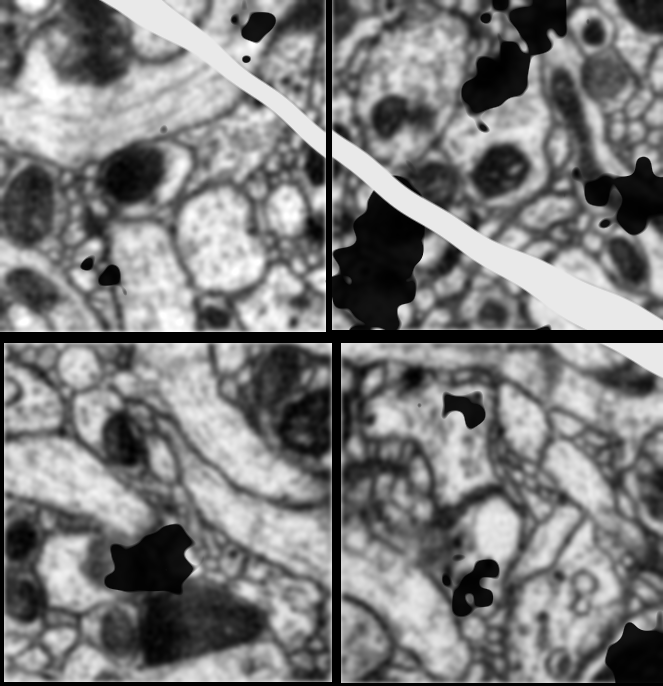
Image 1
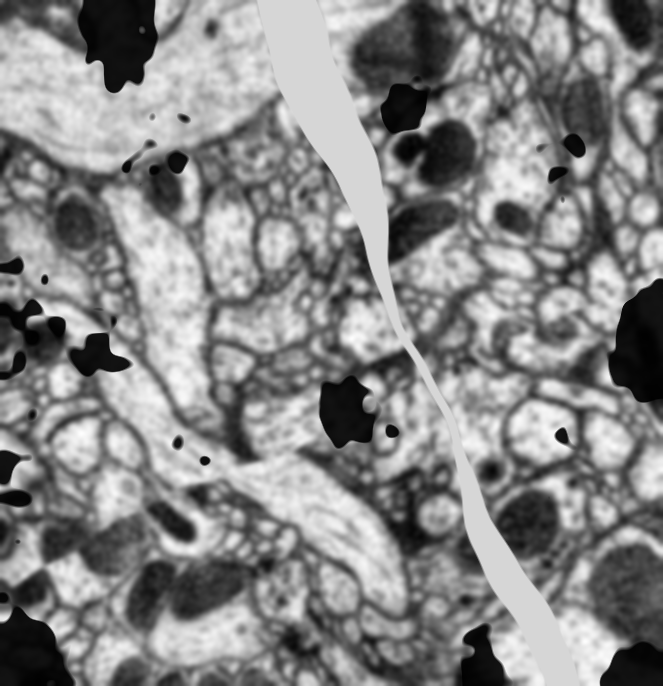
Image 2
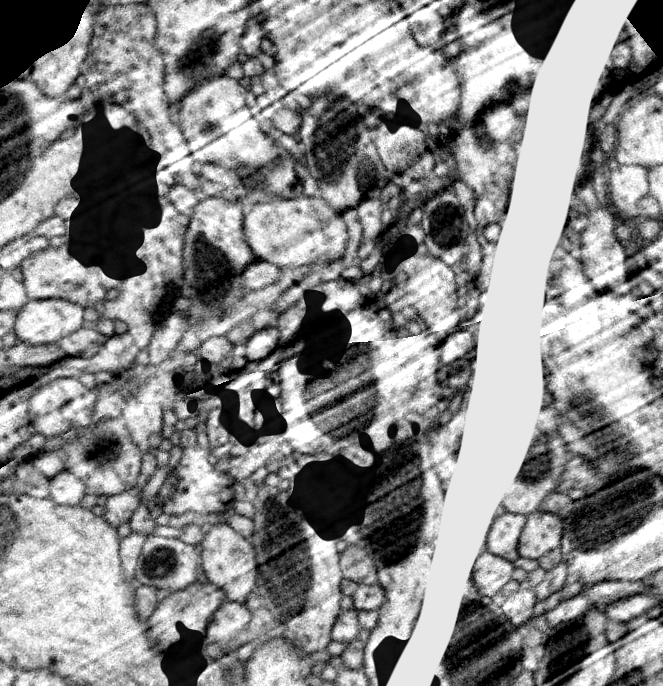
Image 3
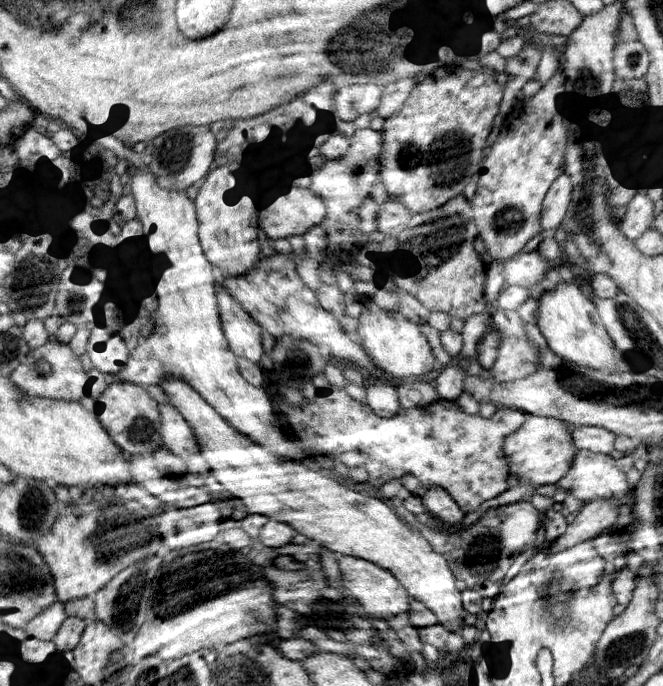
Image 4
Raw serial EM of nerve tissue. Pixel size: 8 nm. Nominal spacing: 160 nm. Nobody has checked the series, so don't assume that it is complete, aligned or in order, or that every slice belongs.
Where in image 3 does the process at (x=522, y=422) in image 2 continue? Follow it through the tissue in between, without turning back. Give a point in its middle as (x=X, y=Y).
(x=290, y=232)

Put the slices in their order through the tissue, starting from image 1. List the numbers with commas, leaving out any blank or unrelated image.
1, 4, 2, 3

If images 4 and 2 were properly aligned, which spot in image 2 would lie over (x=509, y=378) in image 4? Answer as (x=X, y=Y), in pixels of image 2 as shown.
(x=533, y=348)

